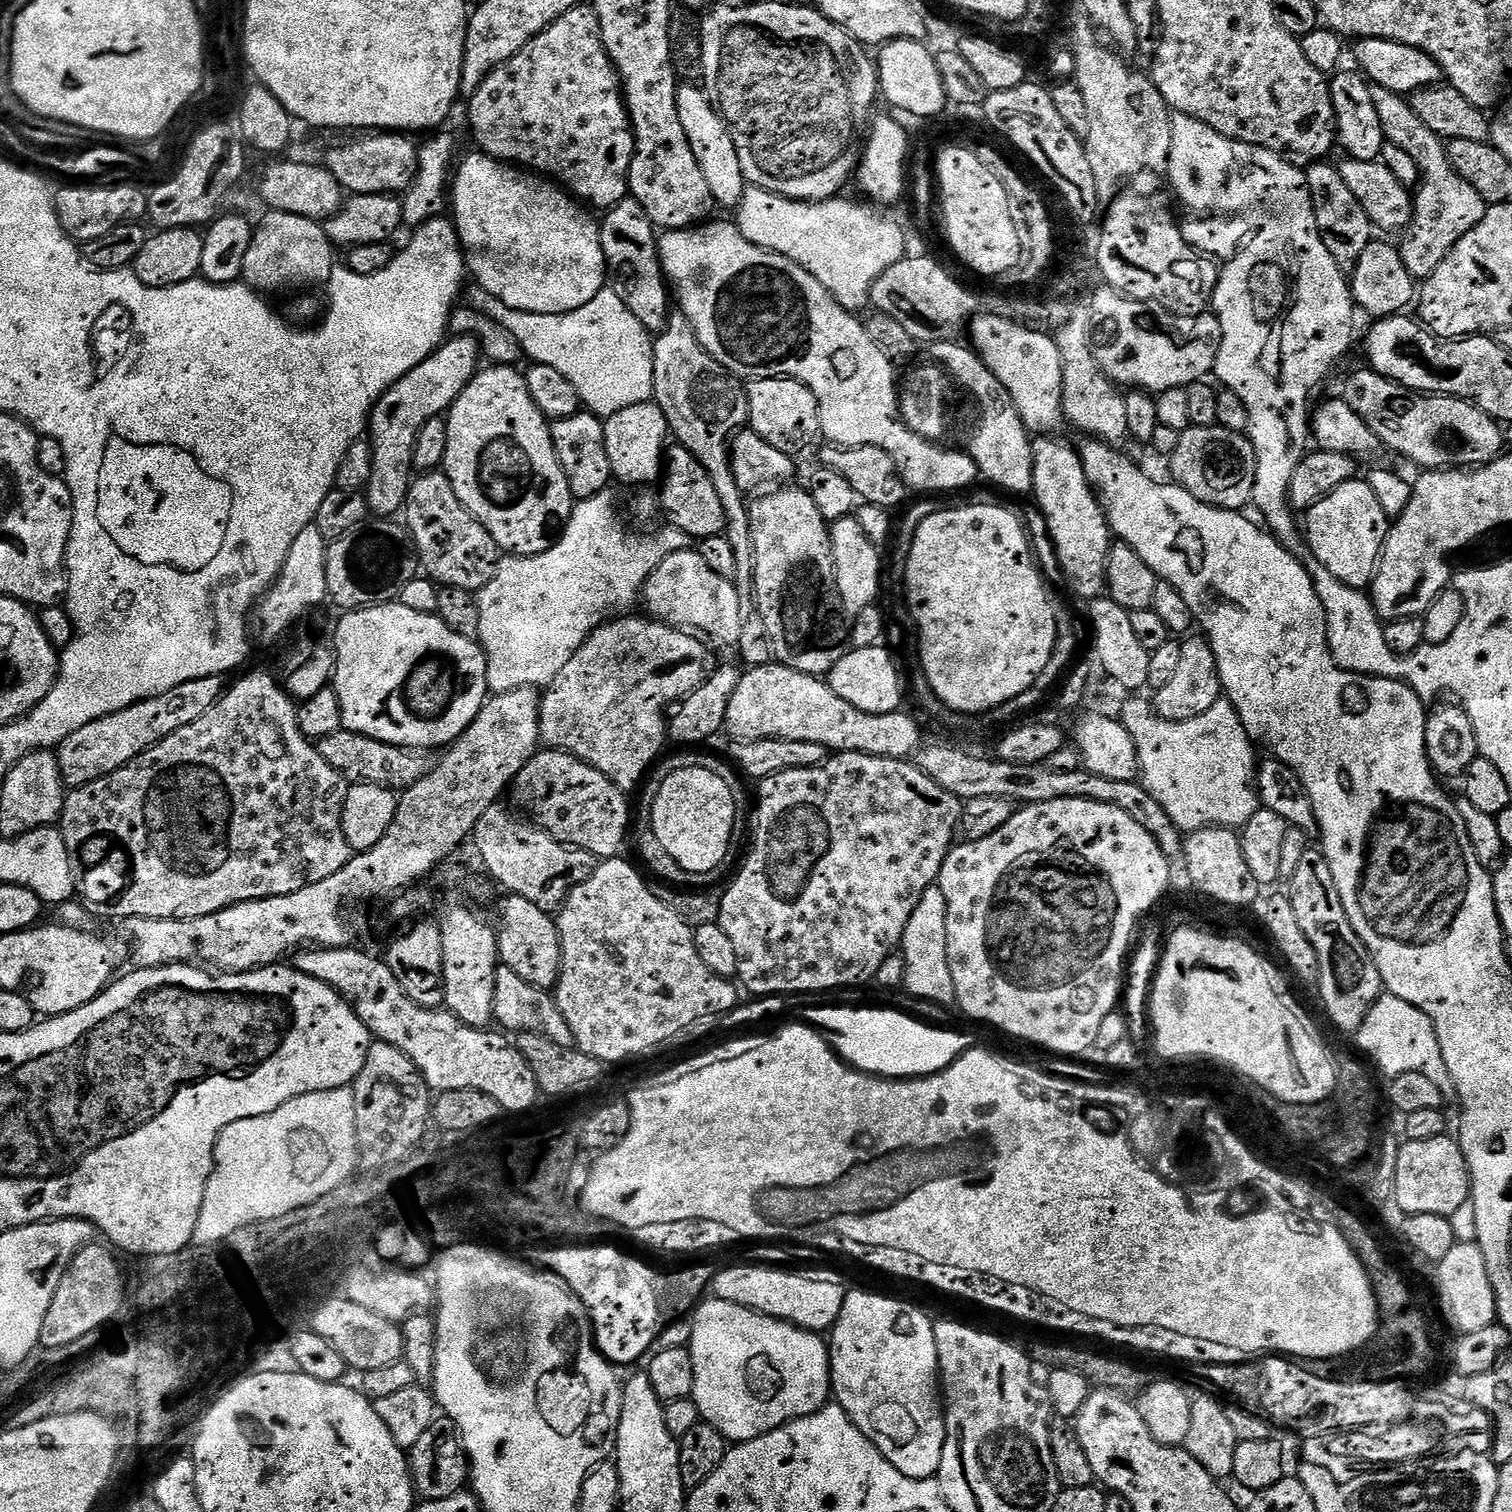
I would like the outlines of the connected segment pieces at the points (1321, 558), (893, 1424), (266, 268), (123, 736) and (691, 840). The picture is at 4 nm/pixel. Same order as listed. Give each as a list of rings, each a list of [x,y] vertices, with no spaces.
[[[1357,478],[1342,482],[1334,490],[1327,492],[1314,507],[1306,513],[1306,548],[1312,551],[1311,559],[1326,566],[1338,582],[1364,590],[1376,576],[1376,566],[1380,563],[1380,551],[1384,549],[1384,539],[1388,537],[1390,517],[1378,503],[1378,496],[1370,490],[1367,479]]]
[[[849,1291],[842,1314],[830,1329],[832,1396],[874,1446],[906,1478],[932,1480],[939,1473],[946,1442],[942,1392],[938,1387],[938,1350],[934,1346],[933,1317],[904,1300]]]
[[[271,210],[265,213],[264,221],[255,225],[250,250],[246,253],[243,283],[260,294],[295,293],[297,290],[312,290],[315,284],[327,285],[333,268],[337,267],[338,256],[324,233],[323,223],[298,214]]]
[[[224,676],[182,682],[182,686],[174,686],[174,690],[158,698],[143,700],[126,710],[118,710],[70,734],[70,738],[63,740],[55,749],[65,789],[81,788],[106,774],[114,774],[114,770],[126,766],[148,748],[170,738],[170,734],[182,730],[182,726],[198,722],[198,718],[202,718],[202,714],[206,714],[206,710],[210,710],[210,706],[218,703],[224,695],[226,691],[224,682],[226,682]]]
[[[700,768],[678,770],[662,783],[650,808],[650,823],[658,842],[662,842],[662,847],[682,870],[702,874],[723,865],[736,832],[735,802],[730,786],[718,775]]]

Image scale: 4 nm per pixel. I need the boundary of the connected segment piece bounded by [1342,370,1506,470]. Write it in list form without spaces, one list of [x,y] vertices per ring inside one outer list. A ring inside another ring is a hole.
[[[1371,370],[1354,373],[1344,384],[1342,399],[1358,418],[1362,418],[1362,422],[1366,422],[1366,426],[1370,426],[1370,430],[1374,430],[1385,449],[1393,448],[1398,455],[1421,464],[1424,470],[1471,470],[1489,464],[1506,448],[1501,425],[1475,404],[1455,396],[1413,392],[1411,388],[1403,388],[1396,381],[1387,380]]]

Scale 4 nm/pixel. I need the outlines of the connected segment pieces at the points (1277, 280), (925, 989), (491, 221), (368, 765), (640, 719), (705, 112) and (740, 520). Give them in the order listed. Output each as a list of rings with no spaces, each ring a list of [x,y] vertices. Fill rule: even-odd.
[[[1172,112],[1172,158],[1166,176],[1176,183],[1178,191],[1188,194],[1192,218],[1183,221],[1184,239],[1201,253],[1209,252],[1228,260],[1220,272],[1220,281],[1212,288],[1210,303],[1222,326],[1214,376],[1224,383],[1221,385],[1227,391],[1242,398],[1246,414],[1250,414],[1246,435],[1256,451],[1252,504],[1264,515],[1267,531],[1285,548],[1296,550],[1299,544],[1301,547],[1302,532],[1296,529],[1297,517],[1288,505],[1288,487],[1298,462],[1302,462],[1310,448],[1308,388],[1322,383],[1324,375],[1347,354],[1352,344],[1352,289],[1349,277],[1334,262],[1334,254],[1326,250],[1326,242],[1320,237],[1307,175],[1270,150],[1225,136],[1216,140],[1216,135],[1218,130],[1210,130],[1206,122]],[[1240,228],[1256,228],[1241,248]]]
[[[939,886],[928,888],[918,901],[914,914],[910,914],[910,922],[906,922],[902,955],[906,962],[903,991],[920,1000],[929,1000],[932,1004],[956,1004],[954,978],[946,958],[946,897]]]
[[[472,150],[472,153],[459,161],[454,172],[454,179],[450,184],[450,212],[454,217],[456,233],[460,236],[460,243],[464,253],[464,263],[467,271],[476,279],[475,283],[484,288],[496,299],[500,299],[506,306],[514,310],[526,311],[530,314],[566,314],[586,306],[590,298],[594,298],[606,286],[606,269],[604,266],[604,255],[602,254],[602,242],[600,241],[600,225],[597,217],[592,217],[593,213],[581,201],[573,198],[563,187],[557,186],[553,181],[531,171],[525,170],[515,164],[507,163],[503,160],[496,160],[493,156],[487,156],[479,150]]]
[[[347,730],[322,738],[318,747],[326,763],[334,766],[334,770],[338,770],[338,774],[342,774],[349,785],[377,784],[383,788],[403,790],[414,786],[414,782],[418,782],[434,766],[433,761],[428,761],[427,751],[399,748]]]
[[[644,614],[639,615],[613,618],[595,628],[578,654],[566,662],[558,678],[554,678],[554,682],[548,685],[540,701],[538,727],[541,738],[548,743],[545,745],[549,749],[563,750],[586,761],[606,774],[606,778],[610,778],[610,782],[614,782],[621,790],[629,790],[636,783],[639,785],[664,752],[662,750],[668,736],[669,721],[666,713],[669,709],[698,690],[698,686],[707,682],[718,667],[718,660],[712,657],[713,649],[699,635],[685,632],[683,628],[671,628]]]
[[[681,87],[676,93],[676,109],[682,122],[682,130],[686,130],[686,138],[690,142],[690,150],[694,150],[694,158],[698,166],[702,166],[702,178],[706,178],[706,186],[710,186],[710,194],[722,209],[739,209],[744,198],[746,181],[742,174],[742,162],[738,162],[738,150],[734,146],[734,138],[724,125],[708,93],[703,87]]]
[[[679,310],[673,311],[669,315],[668,325],[655,337],[652,357],[654,358],[654,386],[652,387],[654,403],[662,410],[662,414],[666,414],[668,430],[674,437],[675,443],[681,448],[690,450],[690,454],[694,454],[694,458],[698,458],[698,462],[702,462],[702,470],[706,470],[706,474],[710,474],[710,482],[722,502],[722,510],[726,513],[722,535],[727,538],[734,549],[734,559],[738,565],[734,583],[738,590],[738,614],[740,615],[738,649],[740,648],[740,656],[748,666],[771,664],[774,660],[772,643],[768,641],[764,623],[760,613],[756,610],[756,567],[754,566],[754,538],[750,530],[750,514],[748,513],[749,501],[746,499],[745,492],[738,490],[730,451],[732,437],[748,424],[748,389],[745,381],[726,371],[704,349],[702,342],[698,342],[698,338],[694,334],[694,326],[690,326],[688,319]]]

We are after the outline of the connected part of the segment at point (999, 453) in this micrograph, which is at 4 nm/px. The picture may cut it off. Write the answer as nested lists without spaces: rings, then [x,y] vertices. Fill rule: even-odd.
[[[938,340],[931,345],[931,363],[941,367],[957,385],[961,384],[966,391],[972,392],[976,404],[980,407],[980,417],[976,420],[976,429],[968,440],[966,451],[976,463],[976,471],[992,484],[1005,488],[1008,492],[1032,492],[1034,478],[1034,458],[1032,457],[1032,441],[1028,427],[1022,422],[1010,394],[994,378],[990,366],[982,362],[976,349],[967,343],[960,344],[956,340]]]

